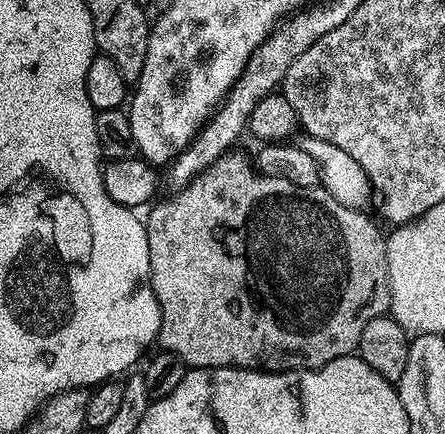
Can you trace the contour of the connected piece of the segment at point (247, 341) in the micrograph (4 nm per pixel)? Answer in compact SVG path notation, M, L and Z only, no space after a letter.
M232 150L224 153L223 156L213 161L209 167L197 173L187 184L182 185L178 189L176 196L171 196L168 200L160 199L158 203L150 209L152 210L148 216L145 216L147 225L147 237L149 238L149 266L151 267L151 289L159 303L161 310L161 326L159 327L158 343L161 345L162 351L171 352L177 358L181 358L188 369L193 368L249 368L260 372L301 372L304 370L314 370L325 366L329 362L333 362L342 356L350 356L356 351L361 342L361 330L365 330L365 326L369 326L369 322L373 322L373 318L388 315L391 306L391 295L389 294L389 270L387 269L387 241L384 233L379 233L379 228L363 213L359 208L350 208L349 206L341 206L341 202L337 202L337 198L333 198L327 193L327 189L320 186L318 188L306 188L305 186L297 186L293 182L289 182L284 176L271 176L268 172L260 170L250 160L245 153L240 150Z

